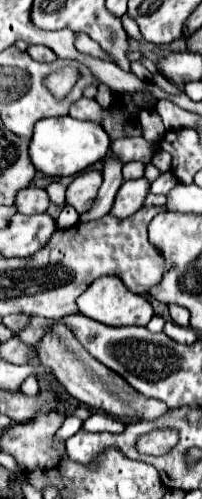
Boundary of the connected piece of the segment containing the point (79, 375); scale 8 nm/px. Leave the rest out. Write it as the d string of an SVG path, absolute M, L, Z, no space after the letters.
M55 325L47 337L41 339L39 347L39 359L43 365L51 367L57 381L79 401L83 401L87 407L93 409L103 409L115 417L121 419L155 419L167 411L167 405L161 403L159 399L149 399L141 393L137 393L121 375L109 371L105 365L95 361L77 341L77 337L65 327L65 325Z

